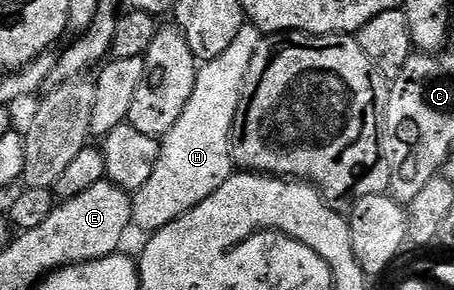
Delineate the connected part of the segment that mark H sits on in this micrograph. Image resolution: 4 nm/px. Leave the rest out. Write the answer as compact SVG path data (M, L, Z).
M249 22L243 23L236 39L232 41L232 46L228 46L228 50L220 54L220 58L212 58L199 67L196 86L192 90L192 98L188 98L188 106L184 106L184 114L180 114L176 126L172 126L170 133L161 137L162 149L156 162L156 170L152 170L152 178L148 178L148 182L144 182L144 186L140 186L140 190L133 193L132 224L135 229L138 227L140 231L146 232L145 234L160 231L164 226L176 222L182 215L188 214L192 206L200 206L204 198L216 194L216 190L220 190L220 186L224 186L224 182L228 182L228 178L235 175L236 165L230 157L230 135L236 110L240 106L246 71L248 66L252 66L252 58L263 39L264 34L261 30Z

